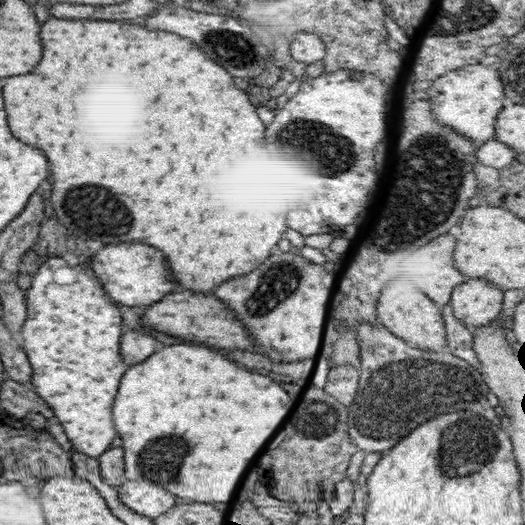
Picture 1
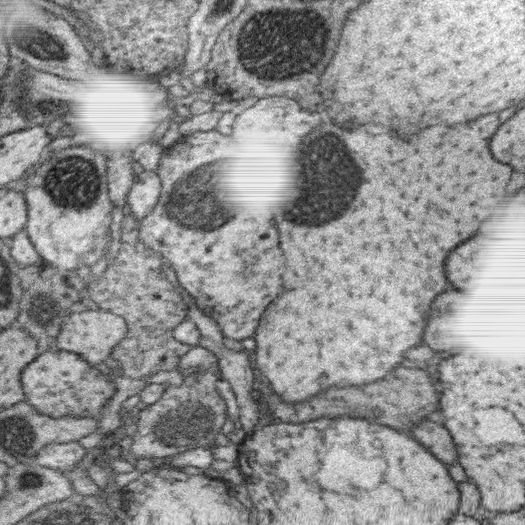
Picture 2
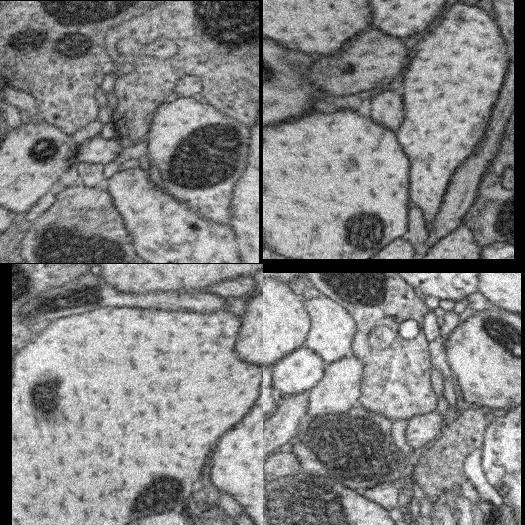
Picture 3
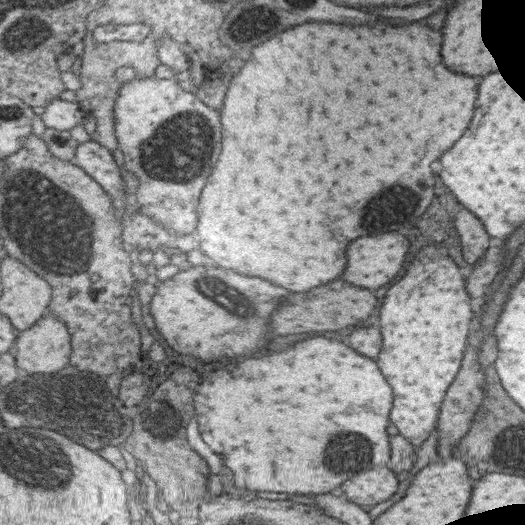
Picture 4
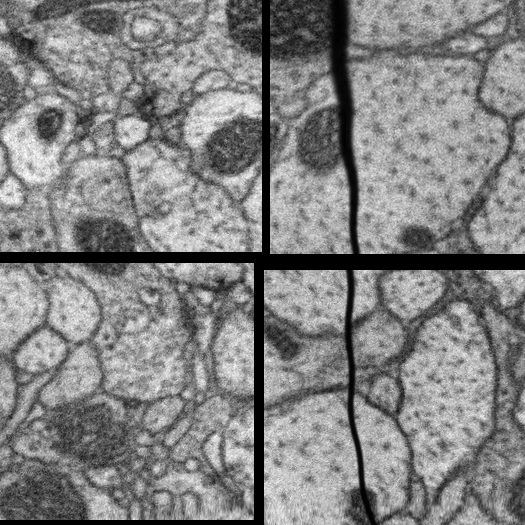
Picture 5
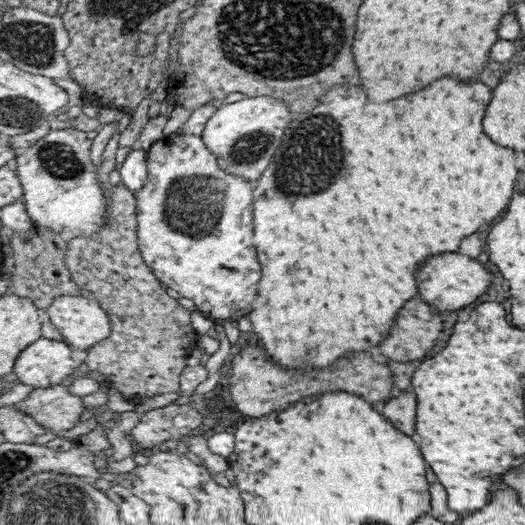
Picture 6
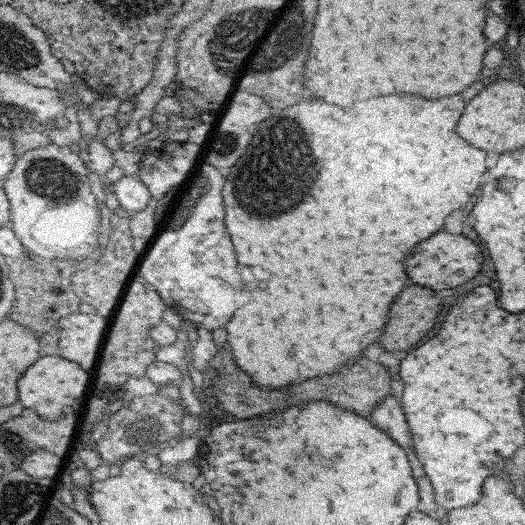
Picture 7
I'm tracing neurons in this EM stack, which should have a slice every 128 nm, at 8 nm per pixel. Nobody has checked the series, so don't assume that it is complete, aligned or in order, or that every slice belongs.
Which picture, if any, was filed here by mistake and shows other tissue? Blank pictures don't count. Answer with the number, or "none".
none

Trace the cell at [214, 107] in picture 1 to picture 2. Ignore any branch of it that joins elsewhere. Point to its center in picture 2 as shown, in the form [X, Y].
[372, 216]

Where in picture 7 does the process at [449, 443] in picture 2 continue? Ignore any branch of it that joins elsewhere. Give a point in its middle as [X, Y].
[390, 417]

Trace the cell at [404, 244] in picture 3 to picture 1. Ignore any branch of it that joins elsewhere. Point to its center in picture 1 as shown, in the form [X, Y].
[144, 500]

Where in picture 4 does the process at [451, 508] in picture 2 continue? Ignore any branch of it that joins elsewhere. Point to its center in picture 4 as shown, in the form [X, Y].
[311, 420]

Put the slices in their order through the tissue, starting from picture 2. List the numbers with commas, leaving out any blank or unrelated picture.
2, 7, 6, 5, 3, 4, 1

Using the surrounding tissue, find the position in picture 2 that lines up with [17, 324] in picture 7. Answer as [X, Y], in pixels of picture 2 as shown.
[17, 319]

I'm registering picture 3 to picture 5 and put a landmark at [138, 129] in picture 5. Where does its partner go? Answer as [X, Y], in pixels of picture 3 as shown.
[124, 150]

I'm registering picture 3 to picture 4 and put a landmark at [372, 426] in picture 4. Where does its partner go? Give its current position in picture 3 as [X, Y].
[385, 198]

